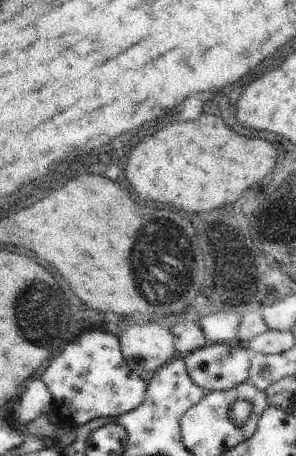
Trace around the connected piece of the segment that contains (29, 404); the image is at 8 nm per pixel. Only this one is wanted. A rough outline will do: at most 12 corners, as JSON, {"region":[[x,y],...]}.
{"region":[[30,381],[18,401],[16,429],[52,413],[52,395]]}

